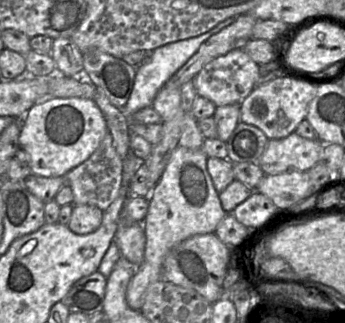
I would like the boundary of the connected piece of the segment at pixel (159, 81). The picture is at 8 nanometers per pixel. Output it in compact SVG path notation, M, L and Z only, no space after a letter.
M230 17L224 21L221 21L211 30L201 35L166 44L154 49L148 54L147 59L136 67L136 77L130 98L125 107L121 108L123 110L123 114L128 120L128 128L131 122L131 116L141 109L152 106L153 100L158 91L190 59L199 47L212 35L232 24L235 18L236 17Z

